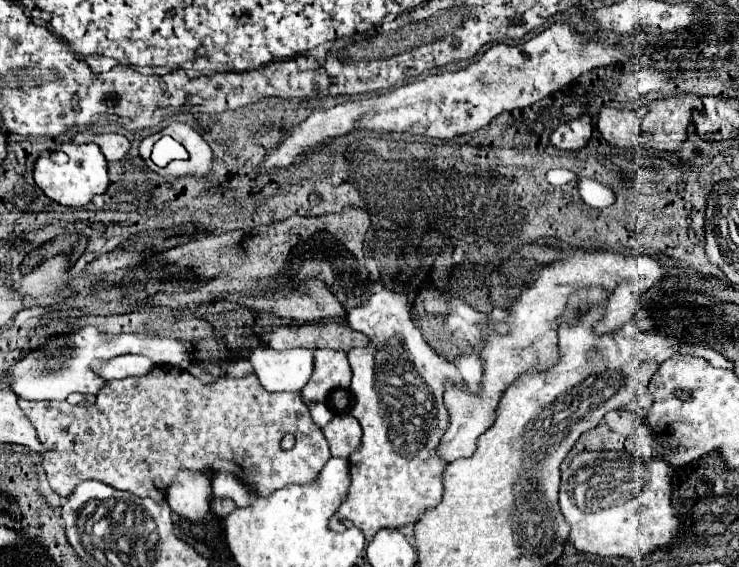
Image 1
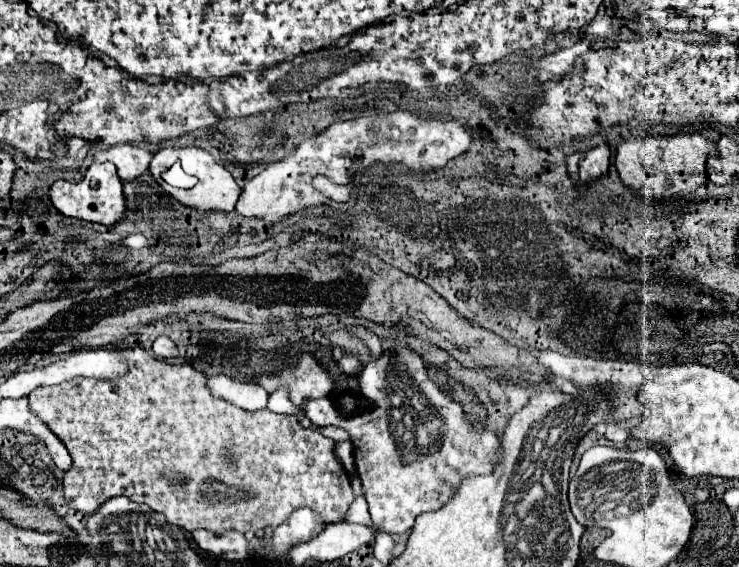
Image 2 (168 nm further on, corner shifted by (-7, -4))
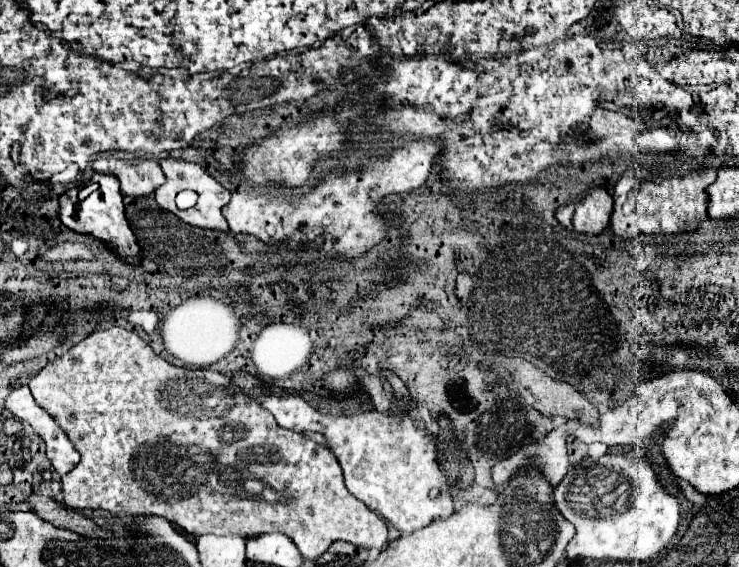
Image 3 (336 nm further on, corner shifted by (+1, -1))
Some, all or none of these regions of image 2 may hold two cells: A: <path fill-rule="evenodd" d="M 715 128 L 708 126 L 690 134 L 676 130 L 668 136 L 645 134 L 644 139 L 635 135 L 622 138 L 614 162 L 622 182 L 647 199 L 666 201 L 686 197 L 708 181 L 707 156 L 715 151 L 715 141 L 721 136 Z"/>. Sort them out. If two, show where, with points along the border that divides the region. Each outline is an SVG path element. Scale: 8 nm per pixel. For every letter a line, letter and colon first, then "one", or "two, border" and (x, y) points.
A: one

